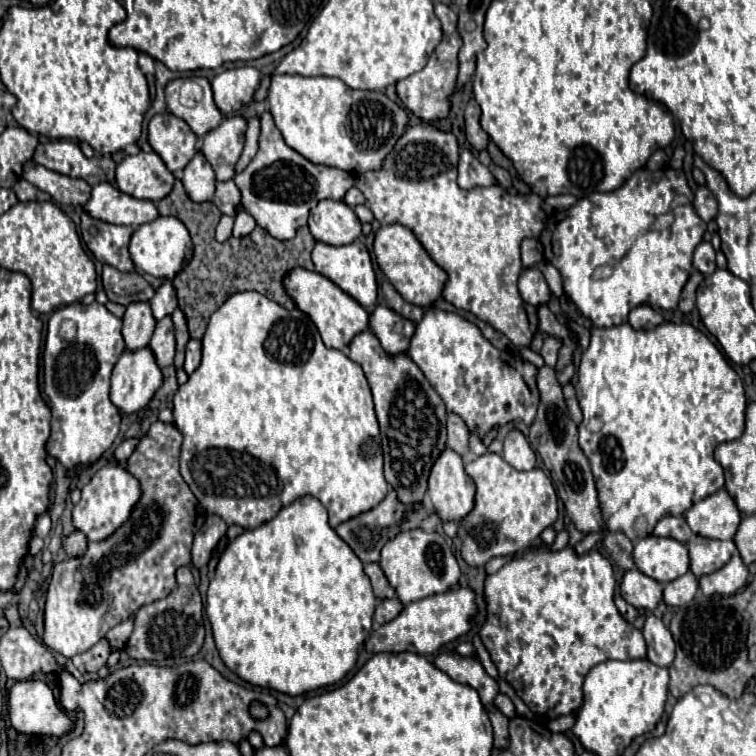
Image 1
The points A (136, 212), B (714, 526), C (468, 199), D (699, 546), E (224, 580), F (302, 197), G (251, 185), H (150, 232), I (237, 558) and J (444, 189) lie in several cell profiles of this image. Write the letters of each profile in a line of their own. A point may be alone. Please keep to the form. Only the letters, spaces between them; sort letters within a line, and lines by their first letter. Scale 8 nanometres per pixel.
A
B
C J
D
E I
F G
H

